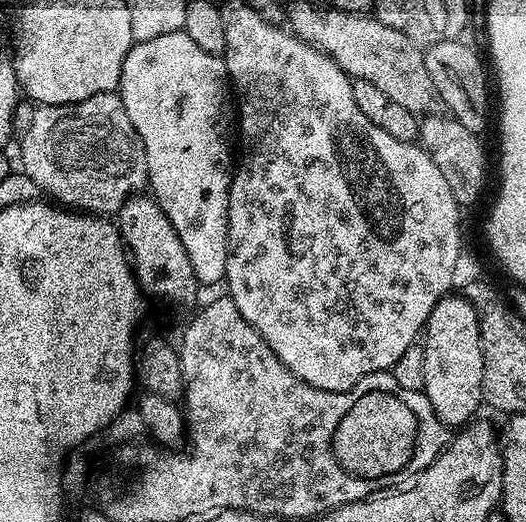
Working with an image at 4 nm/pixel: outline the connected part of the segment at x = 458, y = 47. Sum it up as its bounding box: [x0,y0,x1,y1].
[424,39,491,134]

